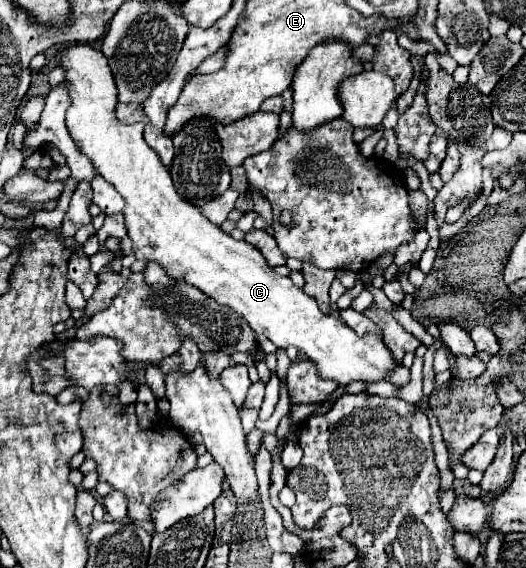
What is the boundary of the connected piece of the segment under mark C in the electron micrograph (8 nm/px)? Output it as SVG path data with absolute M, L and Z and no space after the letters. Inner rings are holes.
M72 45L60 55L60 63L66 69L64 83L72 99L66 113L66 127L76 147L126 199L124 217L136 259L156 261L172 279L186 281L220 305L228 305L244 317L256 335L266 335L278 349L298 347L316 363L318 377L322 379L332 379L340 385L352 381L388 381L390 371L398 369L400 363L382 337L358 337L342 319L324 315L314 297L296 287L290 277L276 275L254 245L232 239L218 225L210 223L198 207L178 197L158 153L144 143L144 125L118 123L114 77L110 75L106 57L98 49Z

